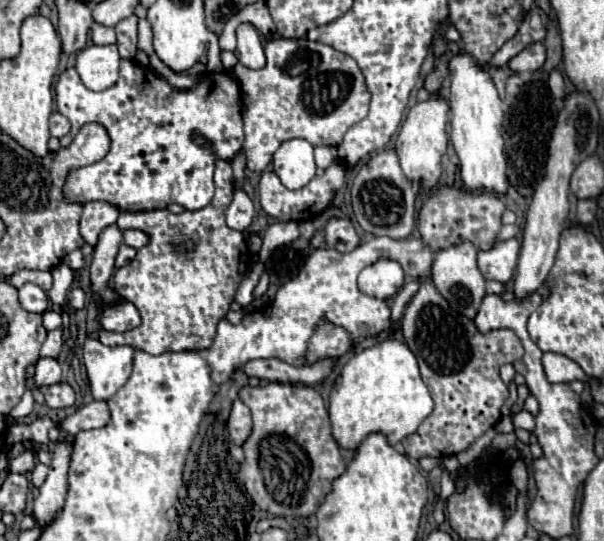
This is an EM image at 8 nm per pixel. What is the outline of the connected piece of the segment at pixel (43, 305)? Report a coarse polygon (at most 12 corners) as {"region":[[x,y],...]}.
{"region":[[35,284],[19,288],[19,302],[27,312],[49,310],[45,290]]}

